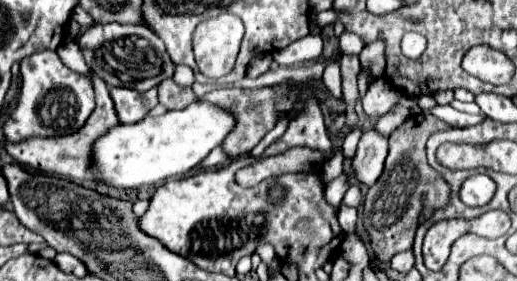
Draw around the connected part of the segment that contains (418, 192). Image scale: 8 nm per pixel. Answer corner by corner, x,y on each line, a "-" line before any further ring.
415,114
407,118
389,138
389,156
383,174
373,186
363,204
363,214
369,218
367,234
371,238
371,246
379,258
379,262
389,262
397,252
409,250
413,246
419,210
423,206
431,206
435,210
447,208
449,204
449,184
445,178
429,166
425,154
425,142
435,130
449,128
447,122
435,118
433,114

